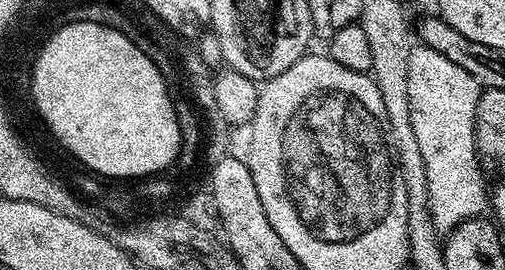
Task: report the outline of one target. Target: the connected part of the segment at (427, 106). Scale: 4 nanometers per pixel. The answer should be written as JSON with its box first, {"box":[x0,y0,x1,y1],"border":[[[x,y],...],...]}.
{"box":[409,44,489,236],"border":[[[419,44],[409,56],[409,112],[413,133],[417,135],[417,145],[425,162],[425,180],[429,188],[429,212],[436,230],[446,236],[465,220],[478,218],[488,209],[489,186],[483,183],[484,167],[479,153],[475,150],[475,117],[481,87],[465,68],[457,68],[453,60],[445,60],[441,52]]]}

